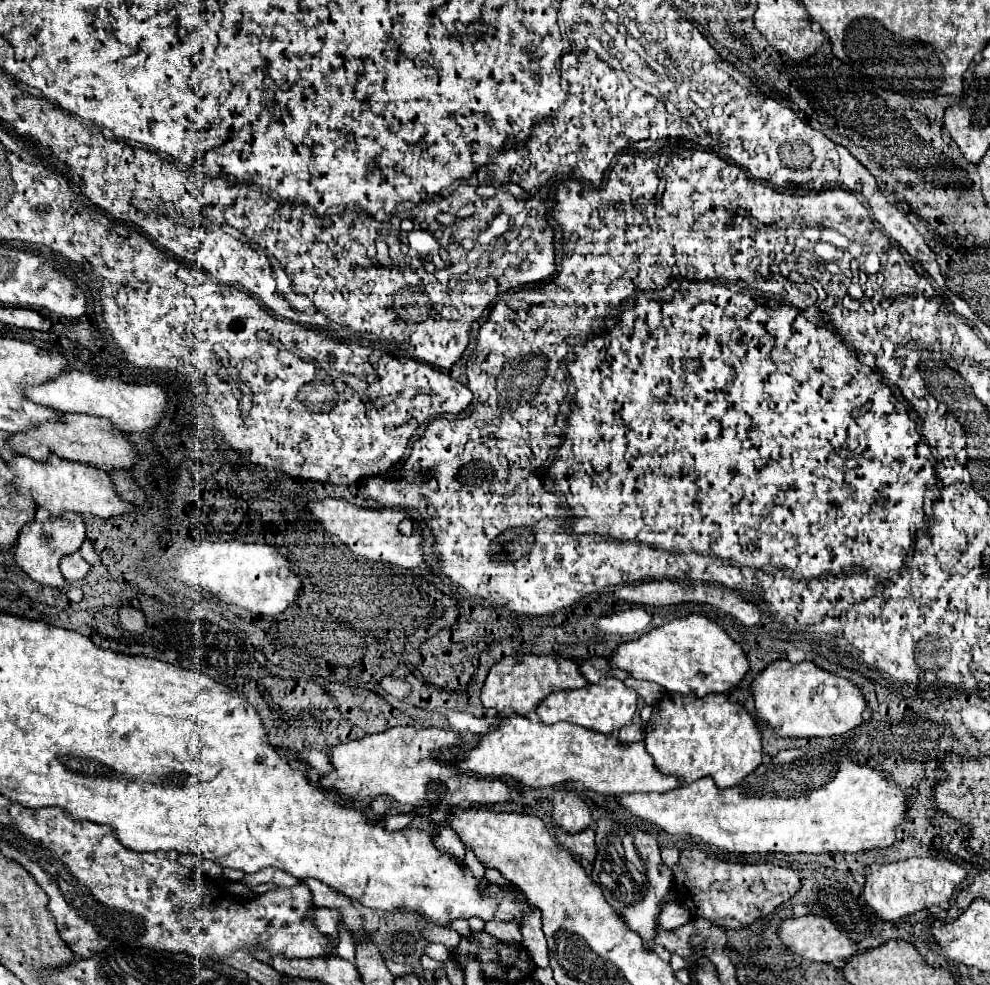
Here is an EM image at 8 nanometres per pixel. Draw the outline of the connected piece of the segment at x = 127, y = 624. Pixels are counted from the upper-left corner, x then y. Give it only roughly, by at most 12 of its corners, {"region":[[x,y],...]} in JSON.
{"region":[[119,606],[121,626],[129,632],[145,630],[145,616],[133,606]]}

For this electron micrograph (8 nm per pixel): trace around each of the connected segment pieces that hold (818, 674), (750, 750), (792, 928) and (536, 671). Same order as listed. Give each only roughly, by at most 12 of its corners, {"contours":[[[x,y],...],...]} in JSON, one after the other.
{"contours":[[[777,660],[753,682],[779,736],[861,724],[861,690],[813,662]],[[665,694],[645,724],[659,772],[739,784],[763,758],[729,694]],[[831,920],[781,922],[791,952],[843,966],[859,948]],[[507,656],[487,674],[485,708],[523,716],[547,694],[587,686],[573,658]]]}

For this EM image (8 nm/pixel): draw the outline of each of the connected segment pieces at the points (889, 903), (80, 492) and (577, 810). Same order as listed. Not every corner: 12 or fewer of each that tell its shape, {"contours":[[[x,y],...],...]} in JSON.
{"contours":[[[937,858],[865,868],[883,920],[947,910],[967,872]],[[17,456],[13,486],[51,516],[113,518],[135,510],[109,474]],[[569,790],[553,794],[553,824],[581,832],[589,806]]]}

